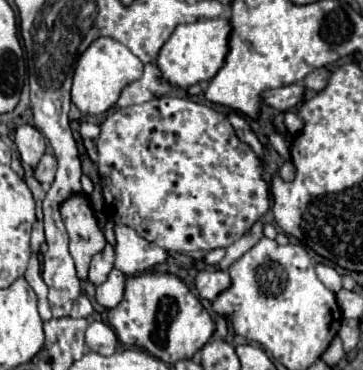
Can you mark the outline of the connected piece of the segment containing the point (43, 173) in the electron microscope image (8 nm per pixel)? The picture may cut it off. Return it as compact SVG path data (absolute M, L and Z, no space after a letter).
M45 153L41 157L41 161L39 161L39 165L35 167L35 177L41 183L51 183L53 177L55 177L55 171L57 171L57 159L55 159L55 155Z

